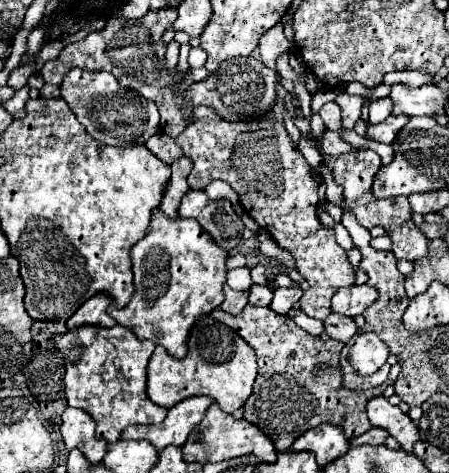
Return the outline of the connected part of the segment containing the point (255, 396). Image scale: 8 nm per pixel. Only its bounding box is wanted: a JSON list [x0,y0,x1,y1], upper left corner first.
[212,305,400,451]

